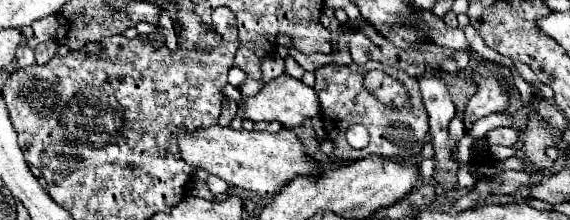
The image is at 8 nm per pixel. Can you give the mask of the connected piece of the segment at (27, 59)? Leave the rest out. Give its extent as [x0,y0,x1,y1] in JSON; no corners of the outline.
[16,41,36,69]

